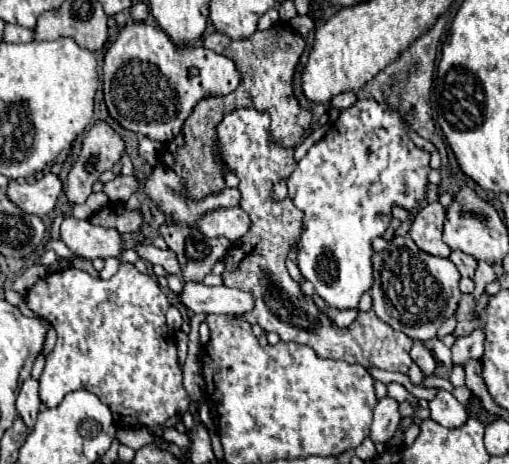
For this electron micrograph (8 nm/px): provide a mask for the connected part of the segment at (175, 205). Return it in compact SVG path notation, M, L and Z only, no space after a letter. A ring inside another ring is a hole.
M165 165L153 167L151 175L145 179L145 191L163 213L191 229L197 229L195 219L203 215L203 211L239 205L239 191L231 187L225 187L221 193L209 193L203 199L185 197L181 177Z

